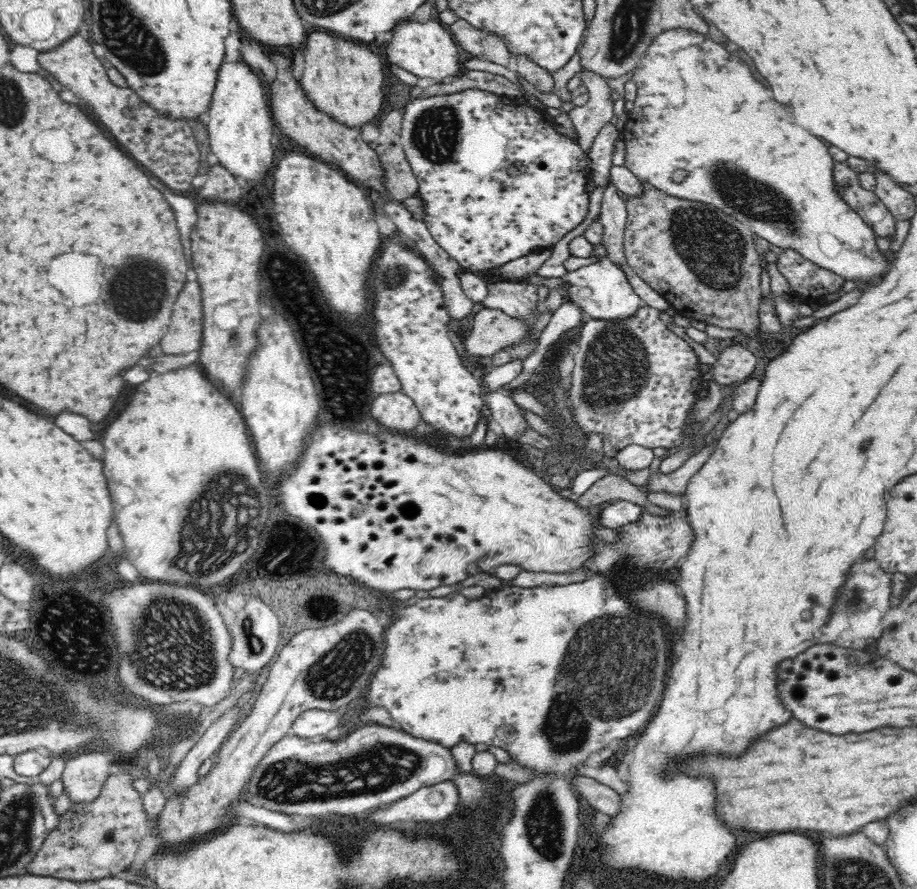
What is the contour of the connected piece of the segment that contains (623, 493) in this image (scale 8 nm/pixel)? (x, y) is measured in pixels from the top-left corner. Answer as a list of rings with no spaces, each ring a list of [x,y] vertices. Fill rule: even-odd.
[[[620,475],[602,476],[598,478],[585,494],[578,499],[578,505],[584,508],[595,508],[595,506],[610,500],[626,500],[633,504],[645,506],[646,510],[656,508],[656,505],[648,502],[647,494],[642,489]]]

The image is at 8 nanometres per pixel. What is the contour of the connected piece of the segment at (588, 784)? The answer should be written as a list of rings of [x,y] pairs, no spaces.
[[[586,776],[574,778],[572,788],[578,794],[582,794],[586,798],[586,802],[592,804],[602,814],[615,817],[619,813],[618,810],[620,810],[623,802],[620,802],[618,792],[596,782],[594,778],[586,778]]]

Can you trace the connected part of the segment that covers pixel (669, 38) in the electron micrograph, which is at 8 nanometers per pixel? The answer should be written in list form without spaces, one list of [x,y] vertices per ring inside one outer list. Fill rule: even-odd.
[[[672,30],[656,36],[651,42],[651,46],[648,47],[647,54],[640,60],[639,67],[633,73],[633,80],[638,87],[638,96],[633,101],[632,110],[627,113],[627,121],[620,130],[620,136],[625,144],[624,166],[632,171],[640,182],[648,183],[664,194],[679,199],[715,206],[726,214],[734,216],[741,224],[748,225],[756,237],[764,238],[779,247],[789,246],[805,259],[817,264],[819,268],[835,272],[844,280],[856,280],[860,284],[872,286],[884,276],[884,272],[888,270],[888,258],[891,256],[878,251],[873,229],[869,228],[860,219],[860,215],[852,211],[852,208],[848,207],[848,204],[844,203],[836,193],[834,177],[832,177],[833,166],[836,162],[828,154],[828,144],[824,144],[824,140],[818,140],[816,136],[812,136],[812,132],[804,132],[804,128],[796,128],[796,124],[792,124],[792,116],[788,116],[788,112],[784,112],[784,108],[780,108],[780,104],[774,98],[768,98],[770,88],[762,86],[762,82],[758,82],[758,78],[752,76],[750,66],[744,60],[740,60],[738,56],[732,56],[728,50],[724,50],[724,46],[704,38],[702,33]]]

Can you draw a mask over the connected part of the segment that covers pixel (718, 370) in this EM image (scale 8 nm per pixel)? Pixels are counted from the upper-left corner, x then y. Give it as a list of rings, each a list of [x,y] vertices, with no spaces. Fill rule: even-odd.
[[[736,345],[726,347],[721,351],[719,358],[709,368],[712,381],[720,385],[720,388],[742,382],[750,378],[756,366],[756,357],[744,348]]]

